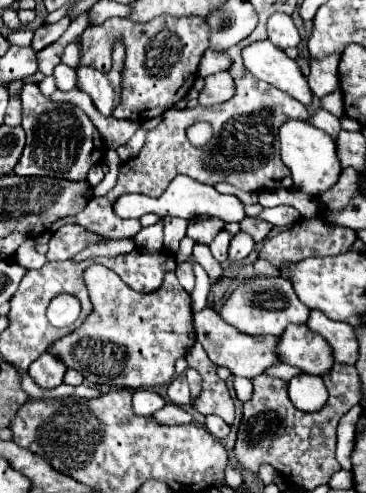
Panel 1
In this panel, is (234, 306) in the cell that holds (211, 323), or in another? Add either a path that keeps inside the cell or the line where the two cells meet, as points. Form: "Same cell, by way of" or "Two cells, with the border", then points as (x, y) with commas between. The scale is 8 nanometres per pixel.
Two cells, with the border (218, 307), (217, 312), (220, 314), (220, 317), (227, 324), (239, 330), (239, 332), (249, 333), (251, 336), (273, 335), (278, 337)

